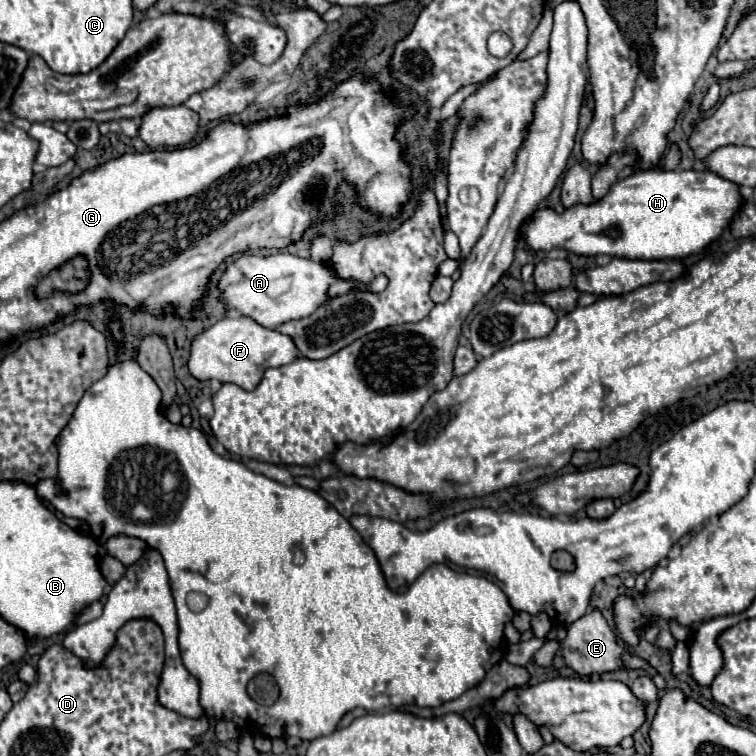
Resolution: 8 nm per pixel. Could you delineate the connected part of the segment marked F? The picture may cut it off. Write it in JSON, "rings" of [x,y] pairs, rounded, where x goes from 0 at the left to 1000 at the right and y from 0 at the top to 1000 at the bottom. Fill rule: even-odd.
{"rings":[[[319,418],[319,421],[295,421],[271,439],[261,442],[253,452],[253,468],[247,484],[255,500],[261,503],[306,505],[319,511],[321,516],[335,516],[353,487],[382,481],[390,474],[393,474],[390,455],[385,455],[382,444],[348,434],[335,423]]]}

